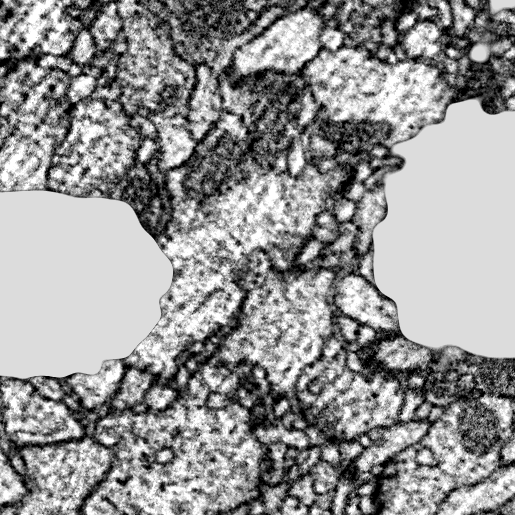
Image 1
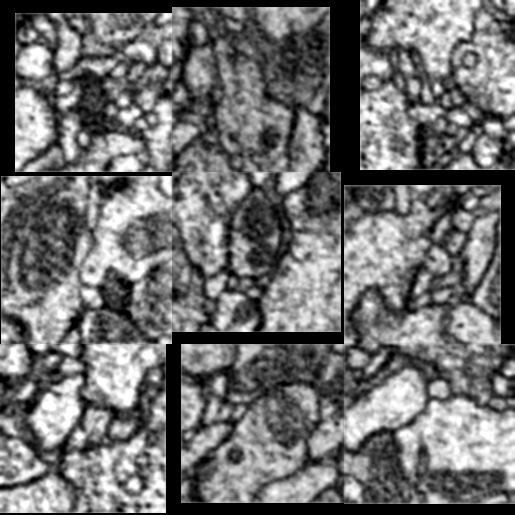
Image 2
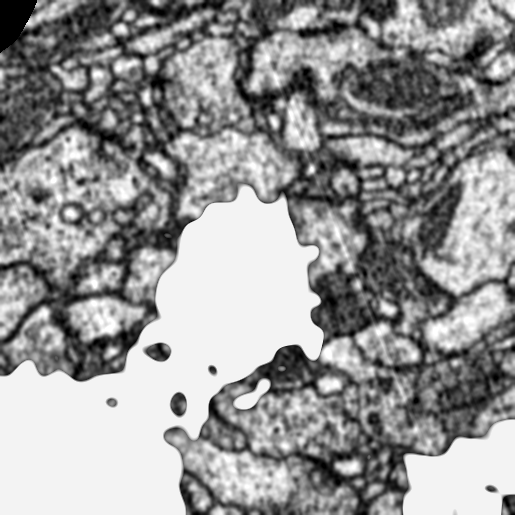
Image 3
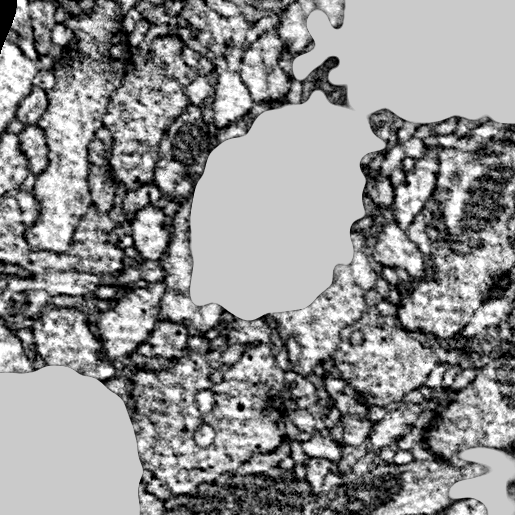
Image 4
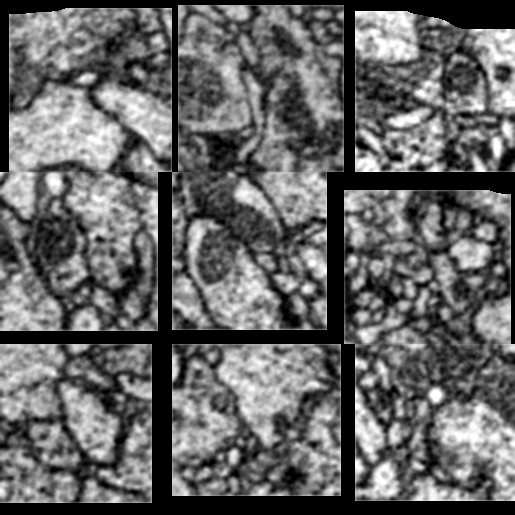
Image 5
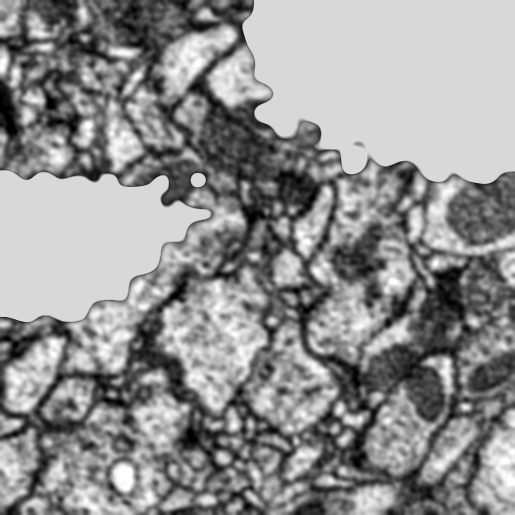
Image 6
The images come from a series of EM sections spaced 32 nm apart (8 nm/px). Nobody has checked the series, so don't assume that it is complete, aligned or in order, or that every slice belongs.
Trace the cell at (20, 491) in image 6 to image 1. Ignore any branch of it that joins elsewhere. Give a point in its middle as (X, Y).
(61, 477)

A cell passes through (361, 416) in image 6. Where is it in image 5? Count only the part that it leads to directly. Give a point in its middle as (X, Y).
(286, 283)

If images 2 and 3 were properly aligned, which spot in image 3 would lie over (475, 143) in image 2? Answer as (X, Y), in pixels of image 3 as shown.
(131, 80)

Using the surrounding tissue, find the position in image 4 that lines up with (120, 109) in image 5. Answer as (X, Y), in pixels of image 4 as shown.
(336, 14)

